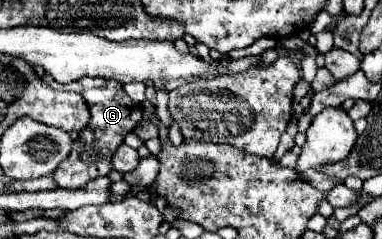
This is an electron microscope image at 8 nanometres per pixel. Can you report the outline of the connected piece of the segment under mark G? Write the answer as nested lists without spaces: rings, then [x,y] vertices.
[[[83,77],[75,83],[65,85],[63,89],[79,91],[91,109],[91,121],[75,139],[75,145],[73,145],[69,157],[63,159],[61,165],[57,167],[57,171],[53,173],[53,181],[59,189],[75,191],[79,187],[85,187],[85,183],[89,183],[89,179],[97,179],[97,177],[109,175],[113,171],[113,167],[111,167],[113,151],[123,143],[123,137],[127,133],[131,133],[135,129],[135,125],[141,121],[143,111],[141,111],[139,103],[131,101],[131,97],[125,93],[121,83],[113,83],[107,79]]]

